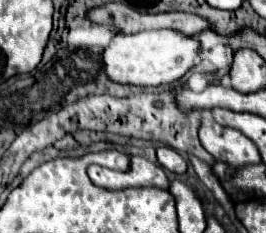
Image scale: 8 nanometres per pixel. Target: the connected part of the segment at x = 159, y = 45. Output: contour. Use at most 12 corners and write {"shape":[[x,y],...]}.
{"shape":[[181,32],[117,34],[103,50],[111,82],[179,80],[199,44]]}

